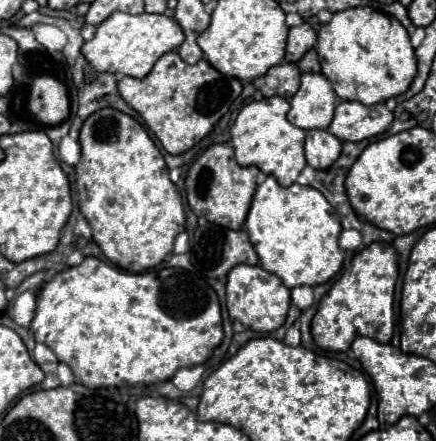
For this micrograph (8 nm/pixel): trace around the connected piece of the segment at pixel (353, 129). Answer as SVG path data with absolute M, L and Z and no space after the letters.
M341 101L327 131L341 141L363 141L385 133L391 121L393 113L383 103L367 107L357 101Z

